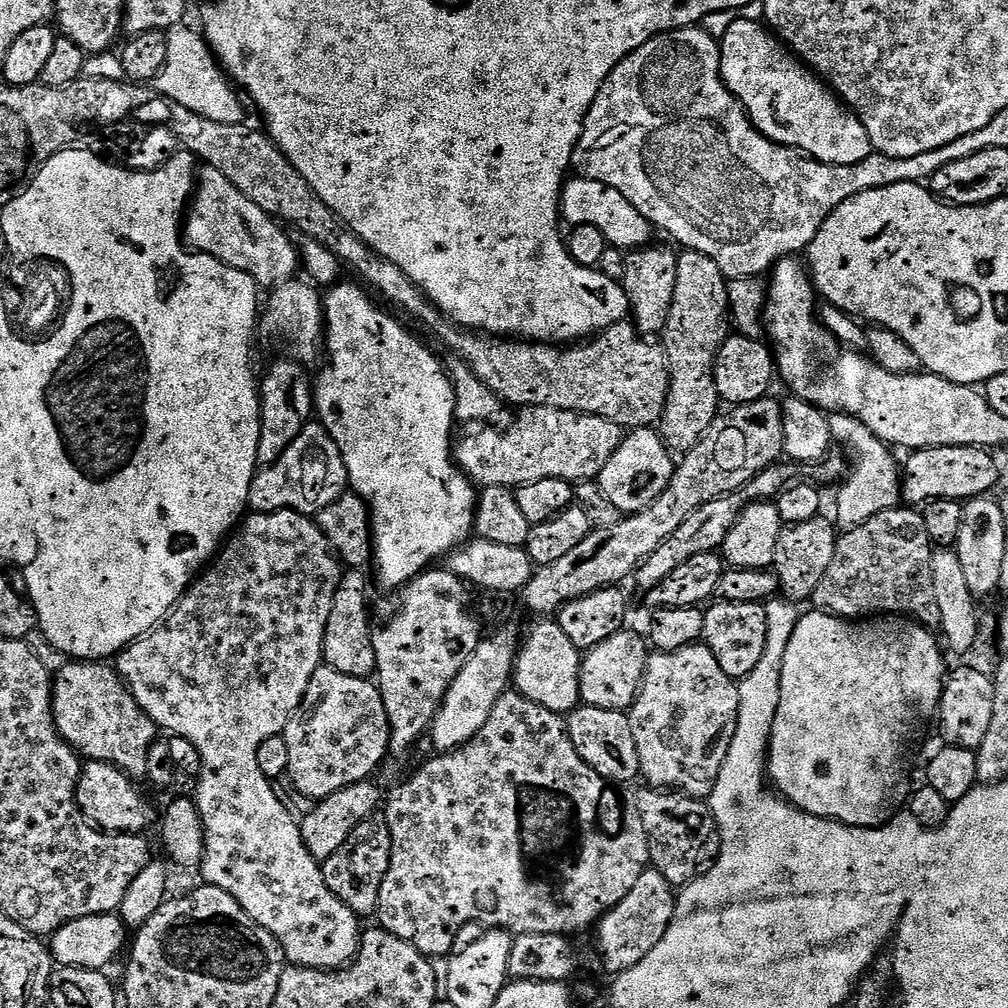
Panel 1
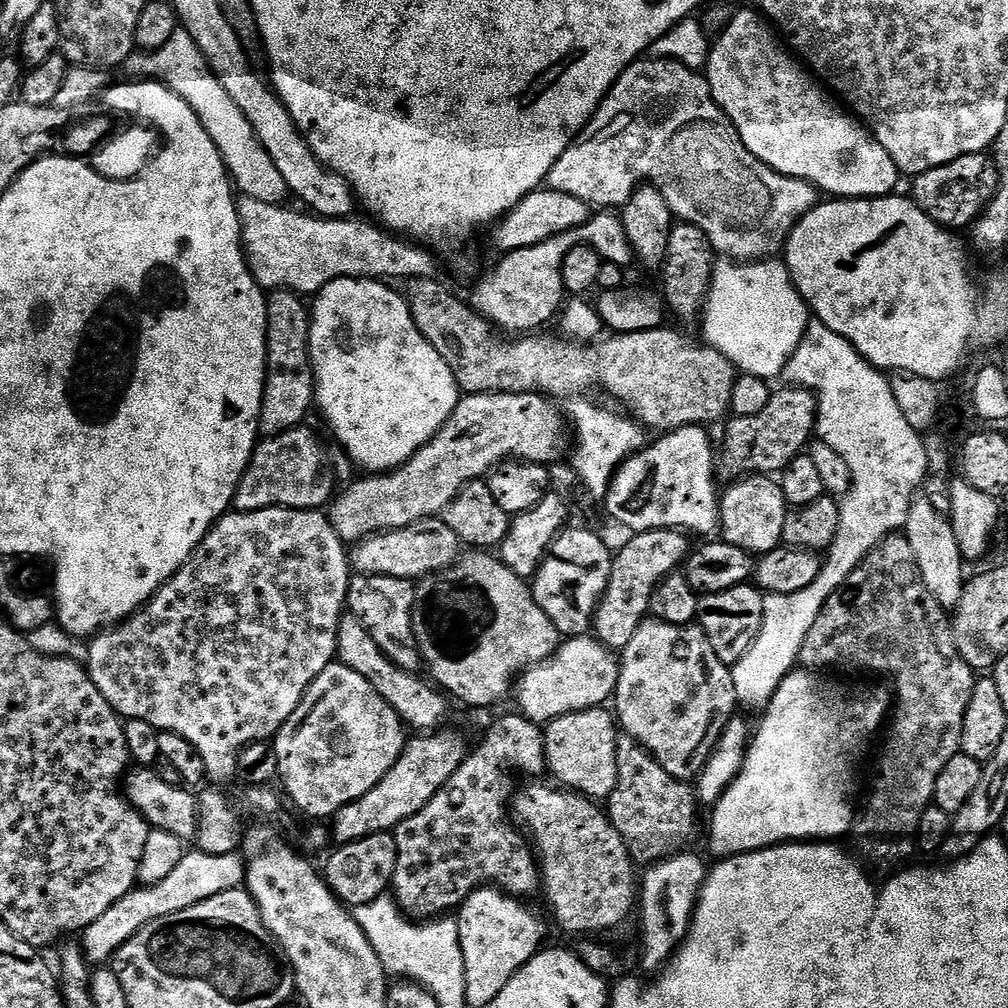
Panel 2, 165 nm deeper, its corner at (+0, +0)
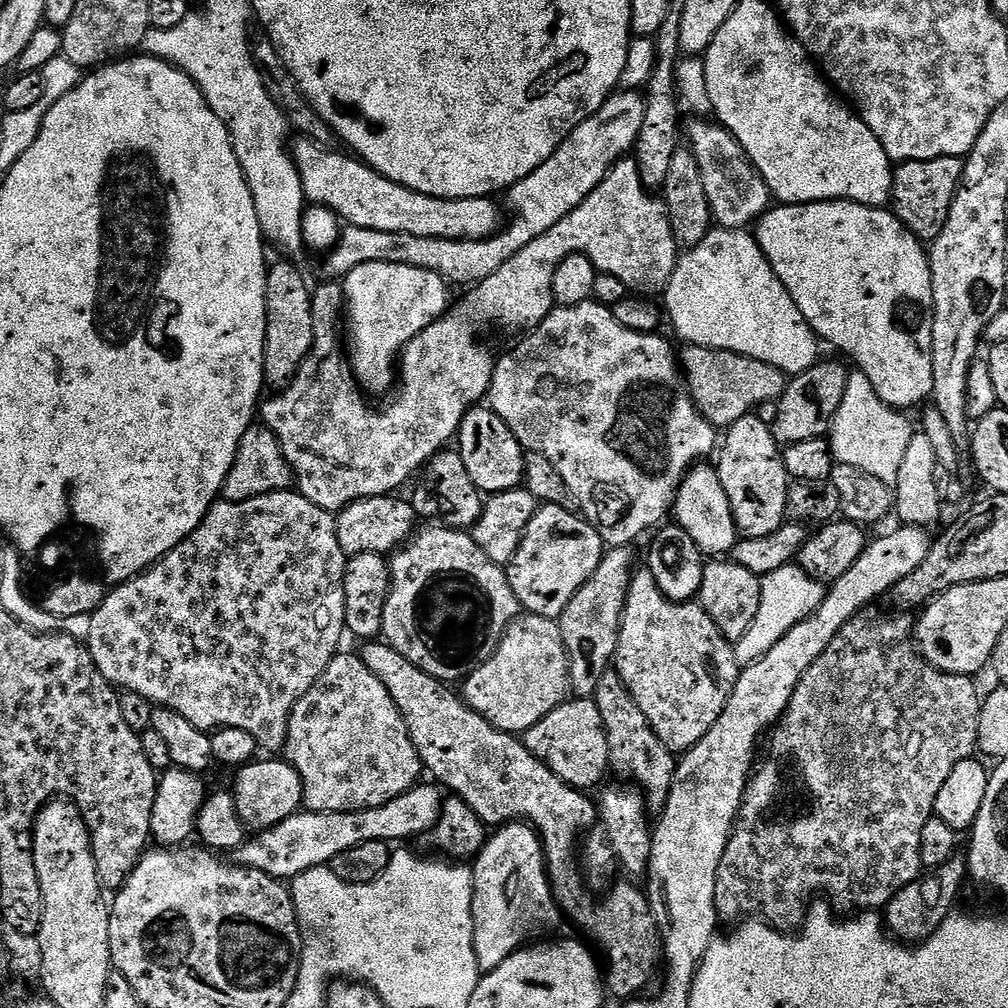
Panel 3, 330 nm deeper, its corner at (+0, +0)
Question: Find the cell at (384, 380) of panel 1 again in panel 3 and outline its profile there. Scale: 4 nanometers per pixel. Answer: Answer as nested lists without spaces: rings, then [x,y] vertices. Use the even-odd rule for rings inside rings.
[[[366,262],[343,277],[346,301],[346,348],[350,353],[352,371],[360,387],[373,397],[391,393],[398,380],[398,361],[405,347],[426,326],[449,311],[449,281],[444,277],[414,266],[390,262]]]

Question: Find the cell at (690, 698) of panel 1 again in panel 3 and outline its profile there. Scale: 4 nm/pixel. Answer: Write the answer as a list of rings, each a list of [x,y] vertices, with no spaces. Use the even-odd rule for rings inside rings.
[[[640,571],[633,575],[626,598],[614,668],[630,690],[634,702],[638,702],[642,714],[646,714],[654,734],[658,734],[660,741],[672,753],[683,754],[710,734],[710,726],[718,722],[738,682],[742,666],[736,660],[735,647],[718,630],[718,626],[714,626],[710,614],[706,614],[699,603],[666,598],[658,582],[654,582],[654,574]]]

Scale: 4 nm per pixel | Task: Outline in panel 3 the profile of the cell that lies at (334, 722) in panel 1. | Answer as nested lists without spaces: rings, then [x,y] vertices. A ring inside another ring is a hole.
[[[347,650],[341,651],[326,670],[302,694],[288,719],[288,740],[282,749],[287,763],[302,778],[303,807],[309,812],[361,812],[367,808],[383,808],[386,802],[406,794],[421,783],[420,755],[408,733],[406,722],[382,684],[361,660]]]

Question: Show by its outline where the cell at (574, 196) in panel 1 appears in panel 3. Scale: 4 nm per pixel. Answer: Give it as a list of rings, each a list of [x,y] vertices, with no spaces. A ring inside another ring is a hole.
[[[300,138],[291,145],[292,161],[296,164],[302,184],[304,198],[309,205],[319,206],[329,212],[335,212],[345,225],[366,230],[390,230],[392,234],[414,234],[416,238],[446,238],[447,240],[487,240],[497,235],[502,228],[500,208],[495,199],[479,196],[478,198],[438,198],[410,190],[406,185],[386,178],[375,172],[372,165],[364,163],[355,155],[343,156],[340,152],[331,152],[323,148],[323,143],[307,138]]]

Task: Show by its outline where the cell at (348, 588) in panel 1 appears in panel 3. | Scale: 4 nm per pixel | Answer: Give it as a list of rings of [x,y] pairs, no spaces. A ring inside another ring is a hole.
[[[368,642],[363,647],[358,655],[394,698],[418,750],[421,765],[427,771],[429,768],[449,793],[468,803],[486,826],[527,822],[542,833],[552,895],[561,913],[567,919],[569,916],[582,931],[589,932],[591,943],[600,947],[599,955],[608,959],[612,969],[606,972],[607,991],[611,995],[613,992],[621,1002],[647,993],[656,971],[658,976],[662,968],[662,945],[658,922],[645,889],[616,884],[601,904],[595,904],[575,868],[576,839],[597,823],[597,805],[593,801],[591,804],[583,791],[572,788],[541,764],[515,735],[499,732],[457,693],[455,696],[448,689],[451,687],[402,658],[388,643]]]

